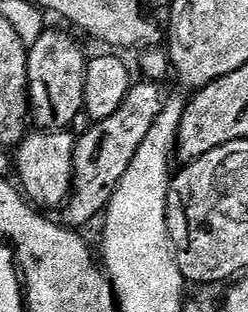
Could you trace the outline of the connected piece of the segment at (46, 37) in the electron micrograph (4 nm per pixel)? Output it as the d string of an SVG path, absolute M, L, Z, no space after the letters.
M47 30L36 38L36 42L29 45L26 57L28 58L28 78L26 87L30 93L30 111L32 124L38 130L54 130L59 127L62 112L78 112L86 104L86 65L88 56L82 53L82 48L66 32Z

